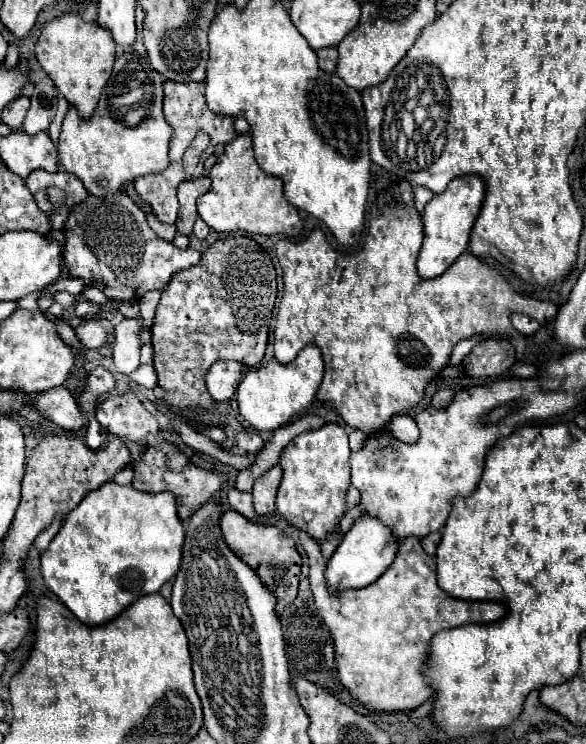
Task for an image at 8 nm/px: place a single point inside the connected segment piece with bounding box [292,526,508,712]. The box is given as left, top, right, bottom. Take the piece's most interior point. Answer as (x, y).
(382, 633)

